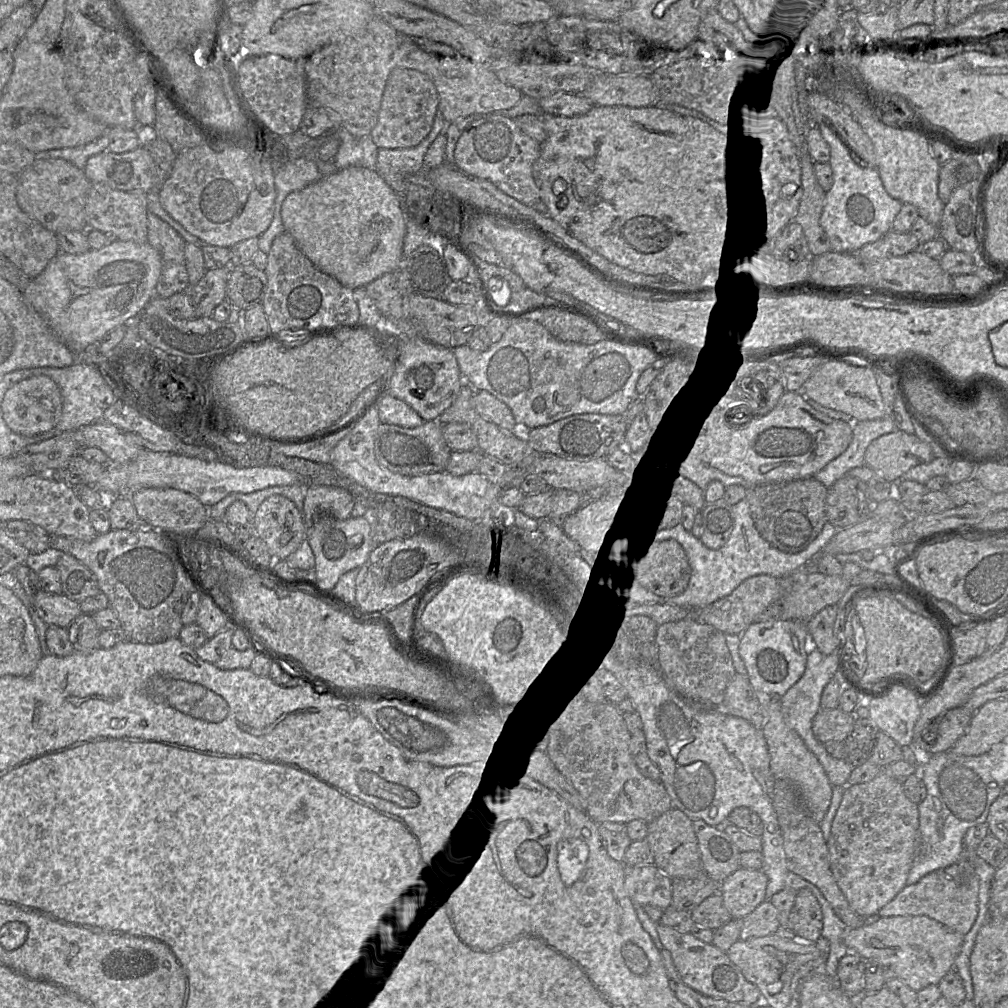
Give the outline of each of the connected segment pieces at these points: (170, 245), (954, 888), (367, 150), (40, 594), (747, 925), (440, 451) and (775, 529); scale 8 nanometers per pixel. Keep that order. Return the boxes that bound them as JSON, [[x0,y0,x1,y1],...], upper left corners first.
[[147,210,188,299],[877,822,988,934],[334,128,379,170],[32,590,80,628],[740,900,780,940],[374,420,452,476],[745,477,828,553]]

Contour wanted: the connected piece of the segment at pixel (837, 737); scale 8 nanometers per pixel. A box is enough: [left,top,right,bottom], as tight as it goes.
[812,708,855,744]

